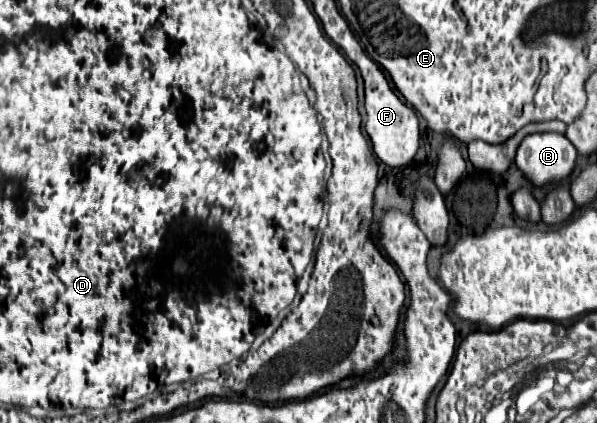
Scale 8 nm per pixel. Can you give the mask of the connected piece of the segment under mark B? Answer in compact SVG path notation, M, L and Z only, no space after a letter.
M536 132L520 142L516 166L532 184L544 186L552 180L566 178L574 170L576 158L578 152L564 134Z

